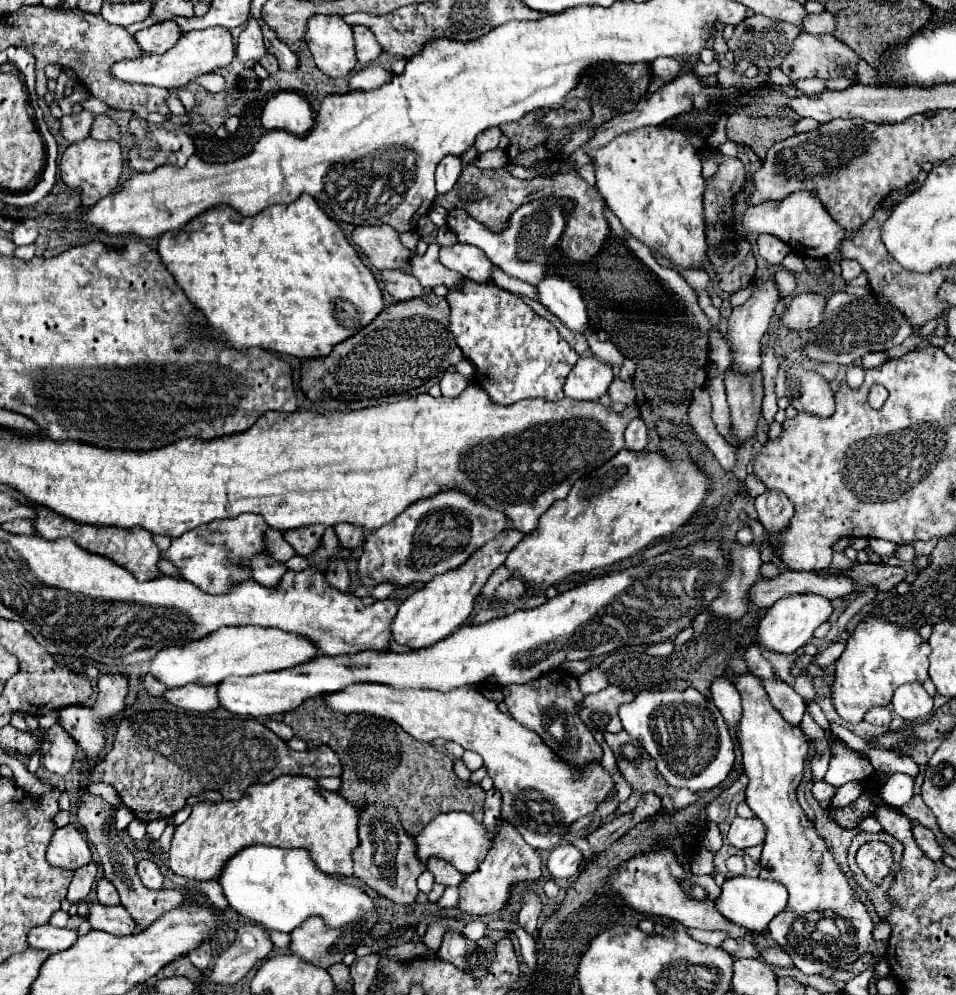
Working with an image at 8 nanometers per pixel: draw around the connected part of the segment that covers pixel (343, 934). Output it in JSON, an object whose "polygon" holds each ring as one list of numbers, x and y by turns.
{"polygon":[[373,913,373,915,365,917,361,923,357,921,357,923,353,923,353,925,347,925,345,929,327,929,325,923,323,923,319,917,309,917,303,925,299,925,297,929,293,929,293,931,289,933,289,937,291,937,289,953,301,957,303,961,307,961,307,963,311,963,311,965,315,965,315,967,327,969,329,965,339,963,339,961,345,957,345,953,355,951,355,949,361,945,363,937,365,937,365,935,371,931,371,927,377,923,377,919,379,919,379,917]]}

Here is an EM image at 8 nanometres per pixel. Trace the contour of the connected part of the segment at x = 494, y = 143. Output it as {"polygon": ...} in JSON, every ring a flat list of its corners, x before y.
{"polygon":[[499,127,485,129,485,131,477,137,477,141,475,141,475,149,477,149,479,153,485,153,497,148,501,135,503,135,503,131,501,131]]}

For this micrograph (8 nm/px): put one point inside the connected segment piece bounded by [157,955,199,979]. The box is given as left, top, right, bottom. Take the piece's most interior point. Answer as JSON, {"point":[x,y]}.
{"point":[180,966]}

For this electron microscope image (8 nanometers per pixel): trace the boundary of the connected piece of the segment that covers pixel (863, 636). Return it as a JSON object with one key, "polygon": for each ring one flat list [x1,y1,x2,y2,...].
{"polygon":[[867,619,857,625,849,637,843,655,835,665,835,683,831,691,833,705,843,721,859,723,873,705,889,705,895,689,905,683,923,683,929,679,929,645,915,629,901,629,881,619]]}

